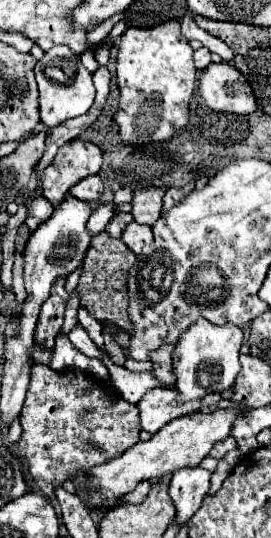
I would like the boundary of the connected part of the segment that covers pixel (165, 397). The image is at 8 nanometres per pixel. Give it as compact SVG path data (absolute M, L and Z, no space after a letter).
M154 388L144 394L144 398L138 402L140 410L140 426L142 430L156 434L162 426L168 422L188 416L194 412L200 412L202 402L178 402L178 392L172 388Z

